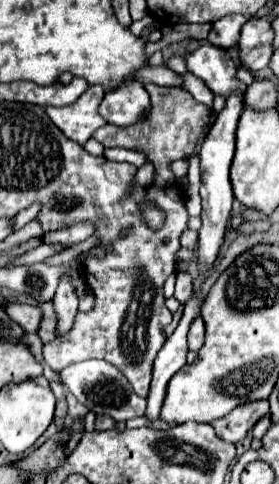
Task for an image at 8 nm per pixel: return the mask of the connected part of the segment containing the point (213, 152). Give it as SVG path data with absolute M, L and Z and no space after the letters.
M230 95L226 99L226 107L216 115L214 125L210 127L202 149L200 149L200 171L202 171L202 185L200 185L200 197L202 197L202 229L198 231L198 265L202 271L206 271L214 259L218 257L220 245L224 241L224 231L226 223L230 219L230 209L232 209L232 185L230 185L230 163L234 157L234 141L236 141L236 127L238 119L242 113L242 97L240 95Z

